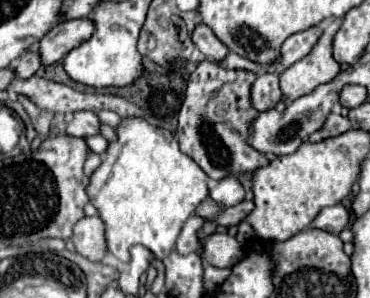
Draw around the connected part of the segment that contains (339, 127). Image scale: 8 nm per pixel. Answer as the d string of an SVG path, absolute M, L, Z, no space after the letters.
M330 113L328 119L326 119L326 123L322 125L322 129L318 129L316 133L312 133L312 135L308 137L308 141L310 141L310 143L324 141L324 139L328 139L328 137L336 137L336 135L346 133L350 127L352 127L352 123L350 123L348 117L342 117L340 113Z

